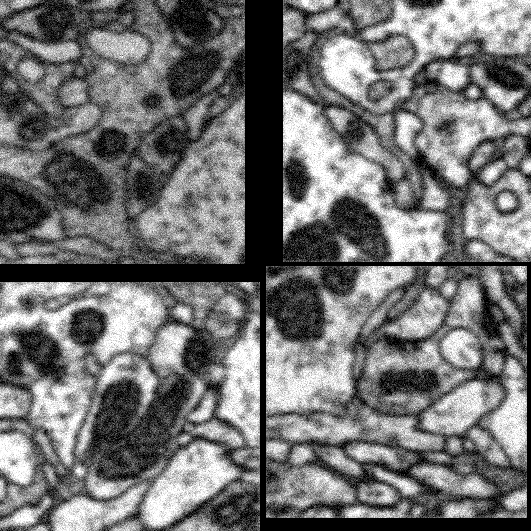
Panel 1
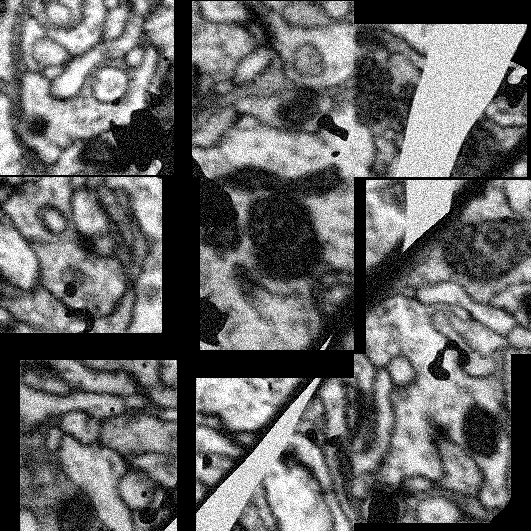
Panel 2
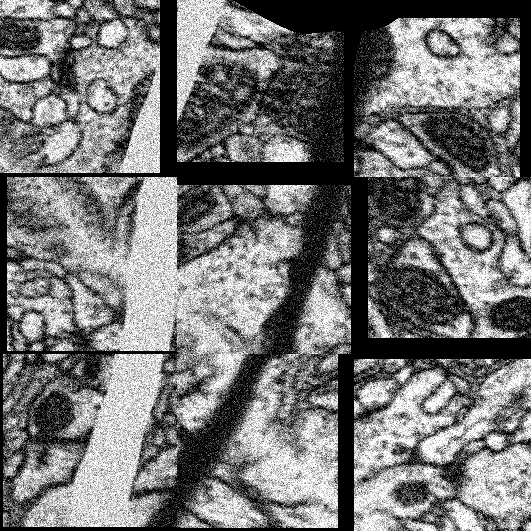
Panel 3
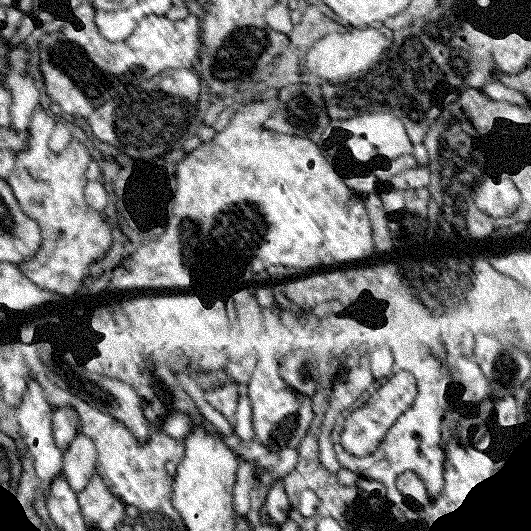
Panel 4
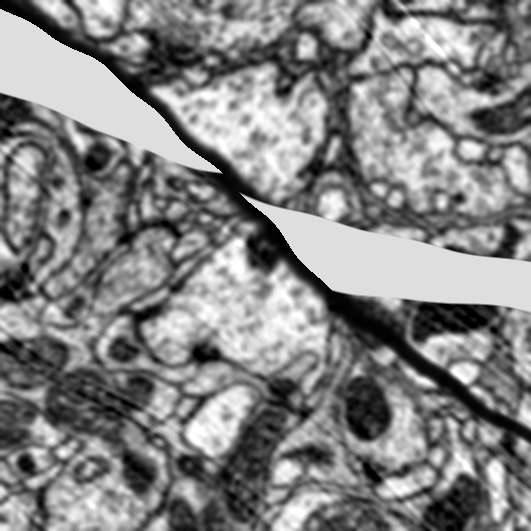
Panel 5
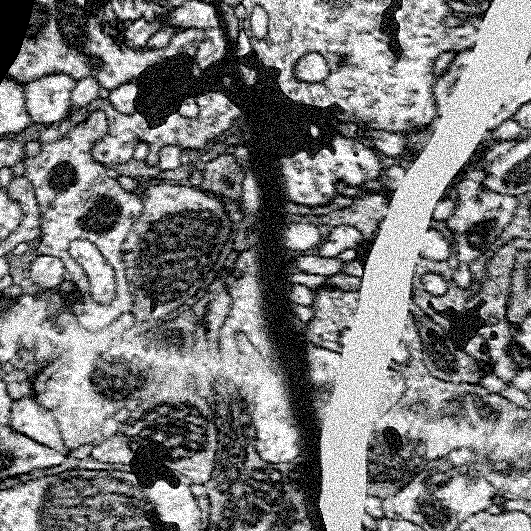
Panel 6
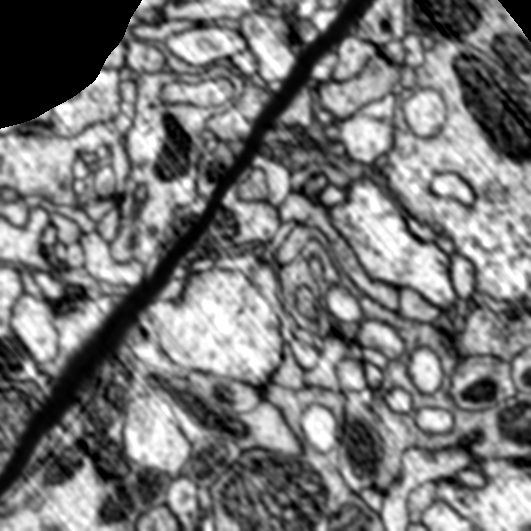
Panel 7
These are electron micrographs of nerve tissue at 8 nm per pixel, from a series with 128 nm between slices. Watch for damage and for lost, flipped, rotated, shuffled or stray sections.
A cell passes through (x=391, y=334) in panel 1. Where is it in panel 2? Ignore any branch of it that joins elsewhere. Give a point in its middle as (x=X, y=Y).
(x=90, y=220)

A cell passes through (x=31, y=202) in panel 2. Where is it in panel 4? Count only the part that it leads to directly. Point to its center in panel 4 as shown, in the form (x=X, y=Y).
(x=50, y=190)

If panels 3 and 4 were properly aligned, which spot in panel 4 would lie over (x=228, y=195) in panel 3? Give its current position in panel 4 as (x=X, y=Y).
(x=405, y=190)

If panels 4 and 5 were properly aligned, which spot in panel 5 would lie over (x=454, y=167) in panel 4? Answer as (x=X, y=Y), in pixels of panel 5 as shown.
(x=139, y=460)

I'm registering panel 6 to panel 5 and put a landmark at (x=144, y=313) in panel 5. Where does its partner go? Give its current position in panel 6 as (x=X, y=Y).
(x=323, y=355)

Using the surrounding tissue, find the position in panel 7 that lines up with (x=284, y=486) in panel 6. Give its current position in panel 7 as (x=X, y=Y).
(x=120, y=482)

